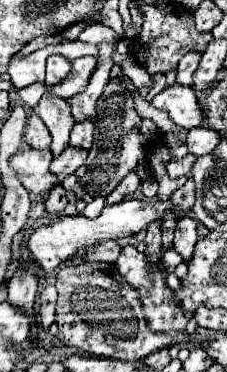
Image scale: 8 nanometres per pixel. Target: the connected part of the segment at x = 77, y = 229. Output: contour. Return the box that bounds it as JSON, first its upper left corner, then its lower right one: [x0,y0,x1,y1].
[26,199,172,275]

